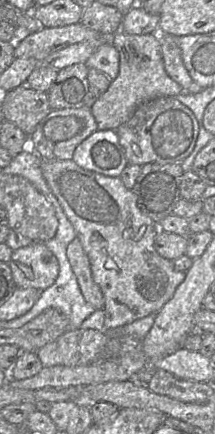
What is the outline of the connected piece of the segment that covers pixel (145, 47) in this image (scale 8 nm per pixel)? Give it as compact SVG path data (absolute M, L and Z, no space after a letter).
M119 30L109 41L119 53L119 74L91 107L100 130L116 130L144 102L163 96L177 96L182 92L182 87L165 70L159 33L135 35Z

